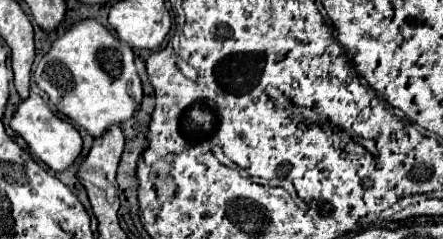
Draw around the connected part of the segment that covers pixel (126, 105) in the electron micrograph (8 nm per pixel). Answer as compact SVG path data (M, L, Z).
M86 19L72 25L72 29L68 29L60 39L56 39L52 49L38 61L34 75L38 87L50 97L50 101L58 107L58 111L64 113L74 123L78 123L80 127L84 127L92 137L104 135L112 125L130 121L134 113L140 109L144 97L132 49L94 19Z

